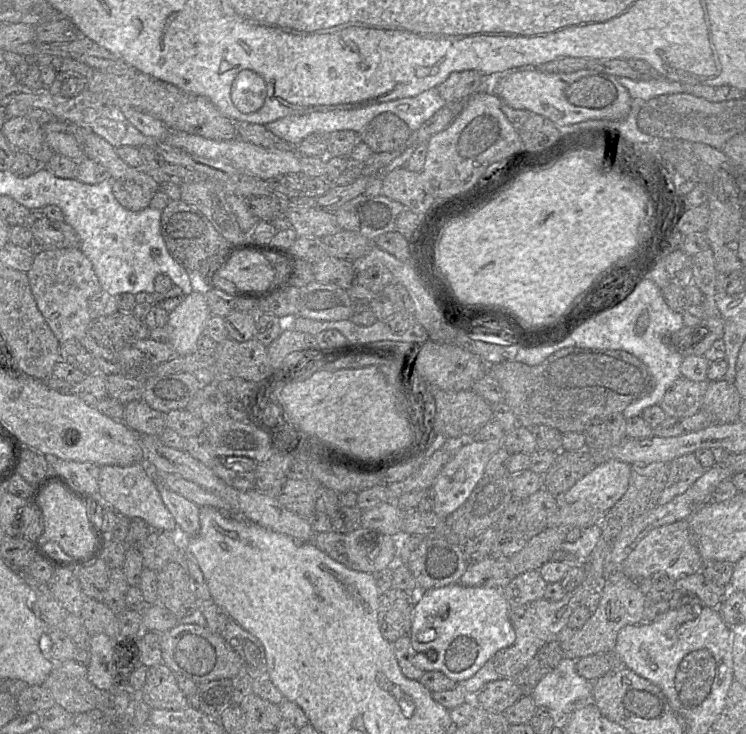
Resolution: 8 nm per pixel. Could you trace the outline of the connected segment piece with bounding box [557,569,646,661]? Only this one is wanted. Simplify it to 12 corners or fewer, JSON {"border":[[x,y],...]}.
{"border":[[608,574],[599,605],[557,641],[577,661],[613,652],[624,626],[644,622],[638,583]]}

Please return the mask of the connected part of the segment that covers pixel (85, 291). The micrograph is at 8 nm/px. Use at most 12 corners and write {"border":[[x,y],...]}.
{"border":[[79,248],[39,251],[27,275],[59,342],[81,340],[102,289]]}

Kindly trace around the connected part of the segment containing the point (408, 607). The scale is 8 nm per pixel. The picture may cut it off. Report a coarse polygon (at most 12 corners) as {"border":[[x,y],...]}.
{"border":[[380,594],[378,625],[394,643],[409,636],[417,594]]}

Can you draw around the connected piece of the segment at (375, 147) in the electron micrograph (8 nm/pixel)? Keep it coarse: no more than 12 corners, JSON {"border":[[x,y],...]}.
{"border":[[392,113],[362,130],[373,153],[406,149],[411,130]]}

